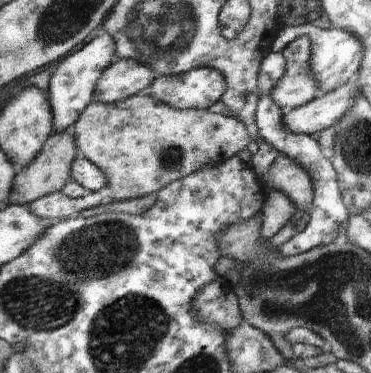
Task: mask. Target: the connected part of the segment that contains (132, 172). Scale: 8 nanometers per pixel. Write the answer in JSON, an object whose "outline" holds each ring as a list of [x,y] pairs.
{"outline":[[[134,95],[118,103],[90,101],[72,126],[77,152],[97,165],[107,178],[112,200],[135,199],[157,193],[172,181],[184,178],[206,165],[219,165],[246,150],[251,142],[245,124],[235,117],[209,112],[208,109],[175,109],[150,95]]]}

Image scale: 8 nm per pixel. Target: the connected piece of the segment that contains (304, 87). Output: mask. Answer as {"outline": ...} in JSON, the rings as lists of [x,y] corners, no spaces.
{"outline":[[[306,35],[294,39],[281,50],[286,59],[286,70],[270,96],[283,111],[298,108],[319,94],[310,66],[311,52],[311,37]]]}

